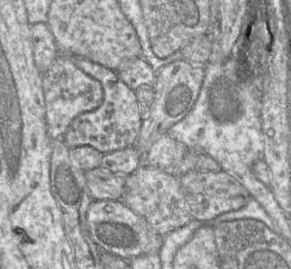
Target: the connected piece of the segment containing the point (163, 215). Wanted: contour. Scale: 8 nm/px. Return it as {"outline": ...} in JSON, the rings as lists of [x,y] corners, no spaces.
{"outline":[[[143,164],[126,176],[121,201],[135,214],[145,219],[151,231],[164,236],[192,220],[187,209],[179,177],[169,171]]]}

